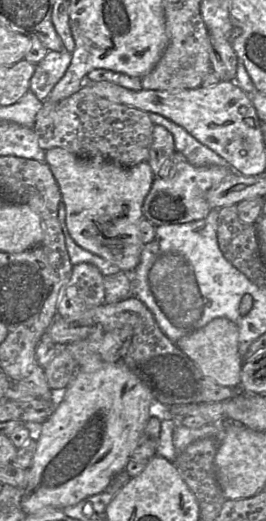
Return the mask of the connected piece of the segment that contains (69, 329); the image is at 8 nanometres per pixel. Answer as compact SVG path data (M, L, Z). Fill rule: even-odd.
M128 297L114 304L105 304L104 301L79 316L56 318L44 334L47 334L54 344L66 347L78 342L99 329L115 330L124 342L124 354L121 363L128 367L150 389L154 399L165 405L184 405L204 402L221 402L237 396L240 388L221 386L204 376L198 366L186 356L166 335L156 323L151 311L137 298Z

